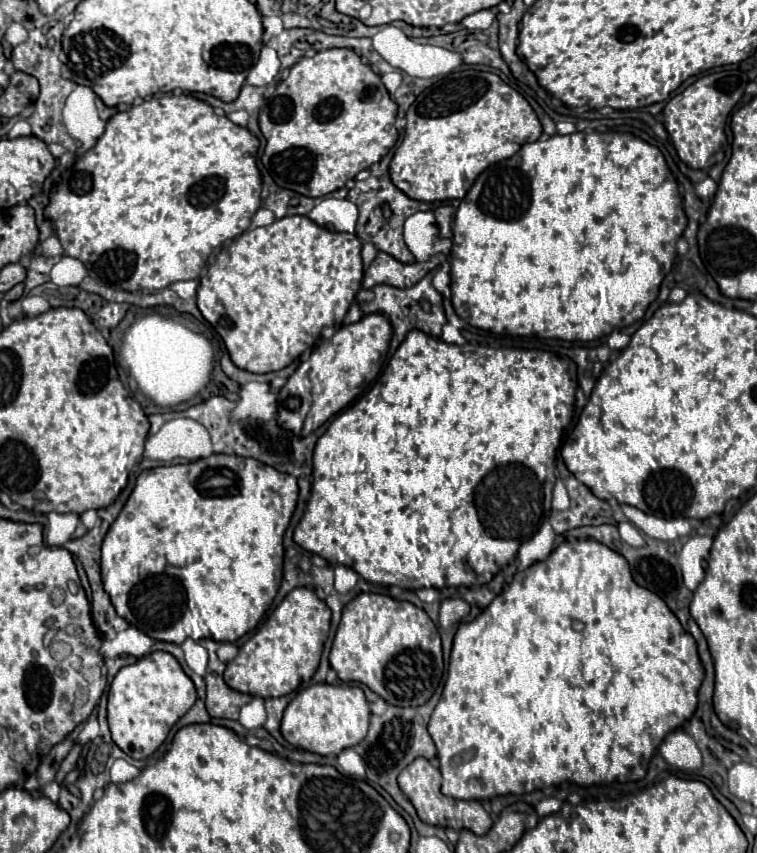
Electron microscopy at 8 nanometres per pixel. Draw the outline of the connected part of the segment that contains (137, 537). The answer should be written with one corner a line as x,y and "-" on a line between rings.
211,455
205,459
197,459
193,463
185,465
169,465
169,467
155,467
149,471
143,471
137,481
135,489
121,509
115,523
109,527
105,541
101,546
101,579
103,589
109,595
117,615
121,615
129,625
145,631
145,635
157,639
157,641
169,641
175,645
181,645
185,639
213,639
217,643
233,643
253,631
269,611
277,589
281,585
283,577
283,533
291,521
291,515
295,511
299,487
297,479
293,475
279,473
277,469
259,463
257,459
247,459
239,455

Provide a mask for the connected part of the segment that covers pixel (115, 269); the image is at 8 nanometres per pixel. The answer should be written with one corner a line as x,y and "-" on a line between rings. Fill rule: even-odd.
165,95
165,97
151,97
145,99
137,105
133,105
129,111
119,111
107,121
105,133
99,137
97,145
89,149
79,161
73,163
71,169
63,173
63,181
53,189
51,193
51,203
45,209
47,219
51,219
53,227
57,229
57,237
61,245
65,245
65,255
79,259
85,267
89,277
95,281
113,285
123,291
137,291
137,289
147,289
147,291
157,291
165,289
177,281
187,281
187,279
197,279
201,269
207,263
207,257
221,247
225,241
239,237
245,233
251,225
251,217
257,213
261,207
261,175
257,169
257,149
259,149
259,139
251,135
245,127
239,127
231,123
225,115
217,115
213,107
207,103
195,99
195,97
185,97
185,95

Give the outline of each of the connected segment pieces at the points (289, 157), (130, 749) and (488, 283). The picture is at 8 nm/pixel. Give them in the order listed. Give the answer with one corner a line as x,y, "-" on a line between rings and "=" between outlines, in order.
327,49
315,57
303,57
291,67
289,77
281,81
271,99
259,113
259,127
267,139
261,163
279,187
305,197
325,197
351,181
359,171
381,161
397,143
397,105
391,101
381,77
363,65
353,49
=
155,651
137,659
133,665
123,667
109,687
107,719
113,743
133,759
147,759
167,739
181,715
193,707
195,699
195,685
173,655
=
571,133
571,135
553,135
549,139
539,139
535,143
525,143
513,157
487,167
473,187
467,191
455,213
453,225
453,249
451,249
451,301
453,309
465,323
485,329
497,335
515,335
531,337
539,335
545,339
563,339
563,341
595,341
609,337
615,329
625,329
635,321
643,319
647,307
657,299
659,285
663,277
671,271
677,255
677,239
687,227
687,217
683,211
683,201
677,191
675,177
669,173
669,167
661,151
629,133

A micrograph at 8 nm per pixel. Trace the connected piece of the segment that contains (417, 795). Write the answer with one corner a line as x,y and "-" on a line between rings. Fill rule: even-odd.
419,757
415,759
411,765
407,765
401,775
399,775
399,787
401,791
409,797
409,801
413,803
417,815
421,821
429,823
429,825
435,825
435,827
453,828
457,831
462,829
469,829
473,831
475,835
485,835
491,825
493,825
493,819
489,817
489,813
481,807
479,801
465,801
456,800
453,798
441,795
439,787
441,787
441,773
439,769
435,769
427,759

